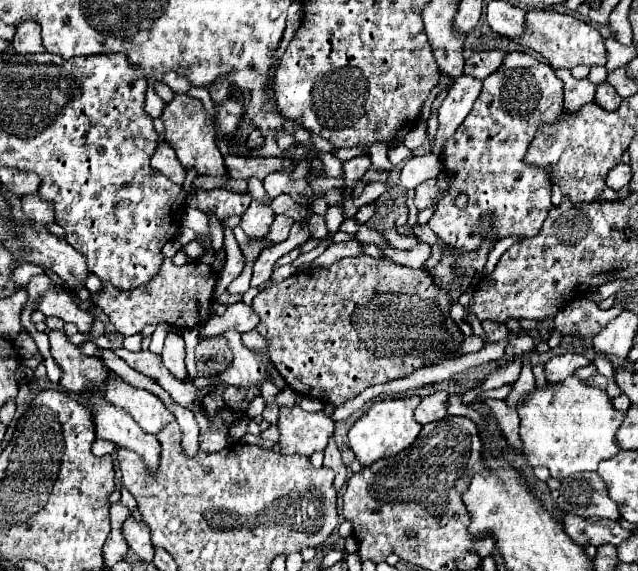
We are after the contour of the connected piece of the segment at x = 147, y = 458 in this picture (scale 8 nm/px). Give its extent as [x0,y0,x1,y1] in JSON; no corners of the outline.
[88,397,160,473]

